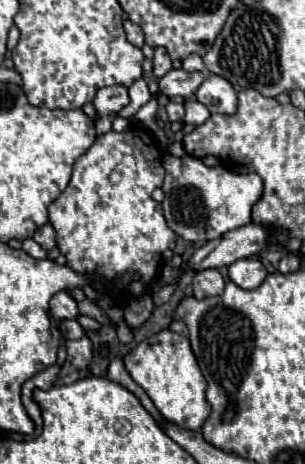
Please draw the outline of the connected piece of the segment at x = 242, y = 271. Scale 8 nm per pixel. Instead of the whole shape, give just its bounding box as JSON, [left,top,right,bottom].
[228,258,268,290]

